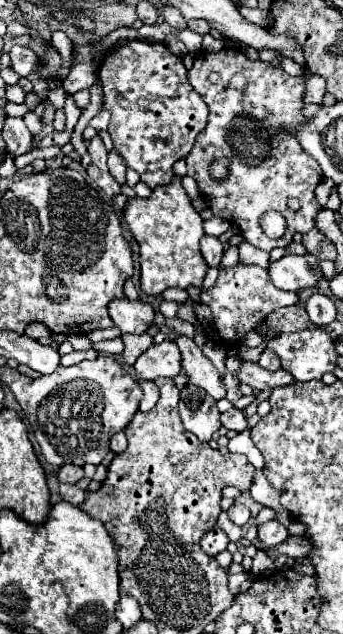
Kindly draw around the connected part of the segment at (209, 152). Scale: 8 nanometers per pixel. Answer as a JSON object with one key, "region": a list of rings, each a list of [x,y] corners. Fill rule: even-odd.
{"region":[[[221,49],[217,53],[201,51],[195,57],[193,69],[189,71],[189,83],[193,85],[193,89],[201,95],[201,99],[209,107],[209,123],[197,135],[195,147],[185,159],[187,175],[191,175],[197,181],[207,207],[217,217],[235,223],[241,229],[243,237],[251,245],[255,245],[263,251],[271,251],[275,247],[287,247],[293,241],[295,233],[305,235],[309,229],[313,229],[313,225],[315,225],[313,219],[319,213],[319,207],[315,205],[313,191],[319,185],[319,181],[323,179],[321,167],[319,167],[319,163],[315,163],[315,159],[309,153],[303,151],[303,147],[299,145],[295,135],[291,131],[287,131],[287,129],[295,129],[297,125],[307,121],[301,113],[305,77],[291,77],[281,67],[275,69],[265,61],[249,61],[245,57],[245,53],[237,51],[237,49]],[[219,157],[229,159],[229,177],[225,181],[215,181],[209,177],[209,165],[211,165],[211,161],[215,161]],[[287,197],[297,197],[301,203],[301,209],[291,211],[287,207]],[[265,211],[279,211],[287,219],[287,231],[281,239],[269,239],[261,231],[259,217]]]}

